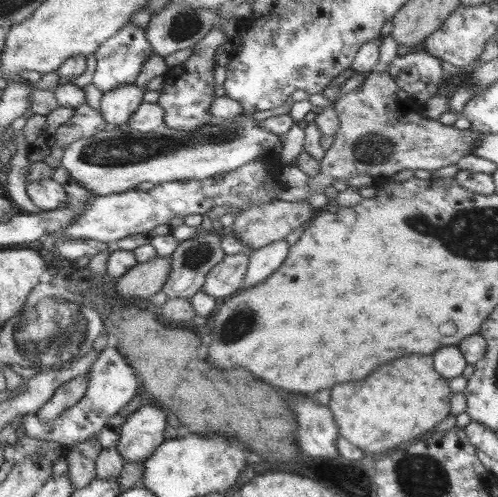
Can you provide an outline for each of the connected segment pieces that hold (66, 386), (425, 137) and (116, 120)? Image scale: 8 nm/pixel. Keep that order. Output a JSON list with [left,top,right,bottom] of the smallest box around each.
[[35,374,88,421],[308,69,478,193],[99,84,143,128]]

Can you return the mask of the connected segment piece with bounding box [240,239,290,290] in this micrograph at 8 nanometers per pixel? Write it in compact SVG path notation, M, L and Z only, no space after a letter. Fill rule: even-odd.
M282 239L254 249L249 254L248 270L240 290L252 288L252 286L264 282L284 262L289 248L288 242Z

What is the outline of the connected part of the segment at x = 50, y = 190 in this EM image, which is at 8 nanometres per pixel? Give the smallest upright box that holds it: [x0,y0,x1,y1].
[27,177,70,211]

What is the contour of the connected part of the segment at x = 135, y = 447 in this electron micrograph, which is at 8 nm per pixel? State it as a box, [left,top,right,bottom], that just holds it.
[115,406,170,465]

